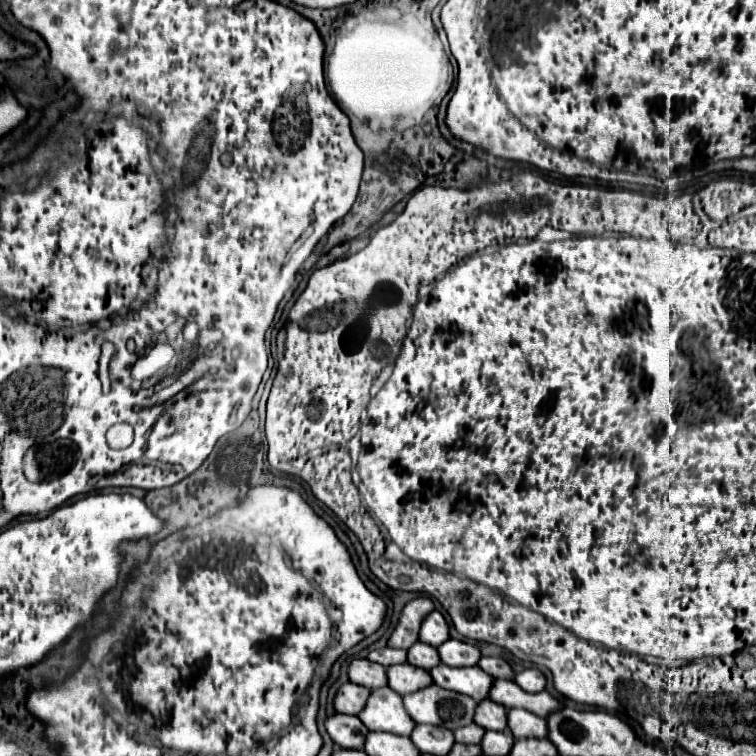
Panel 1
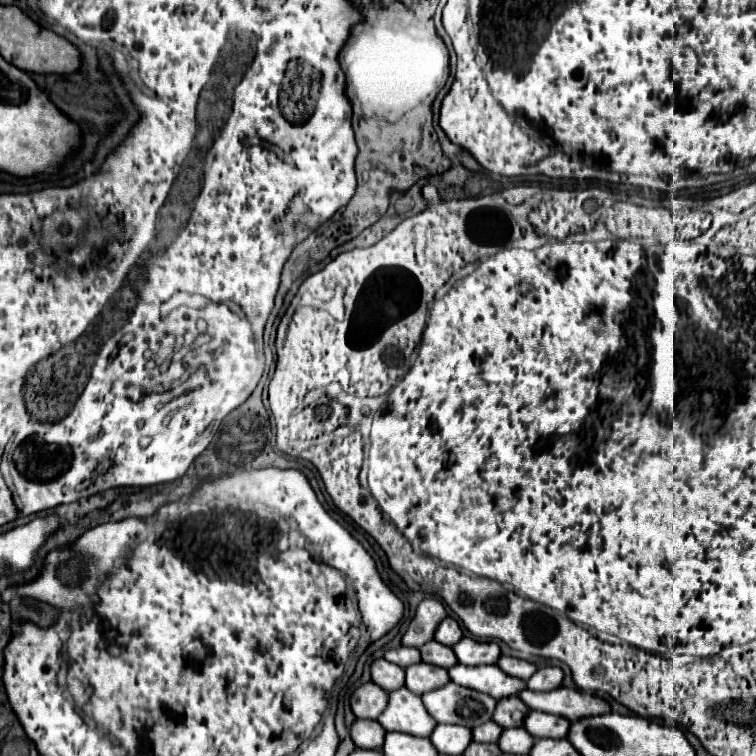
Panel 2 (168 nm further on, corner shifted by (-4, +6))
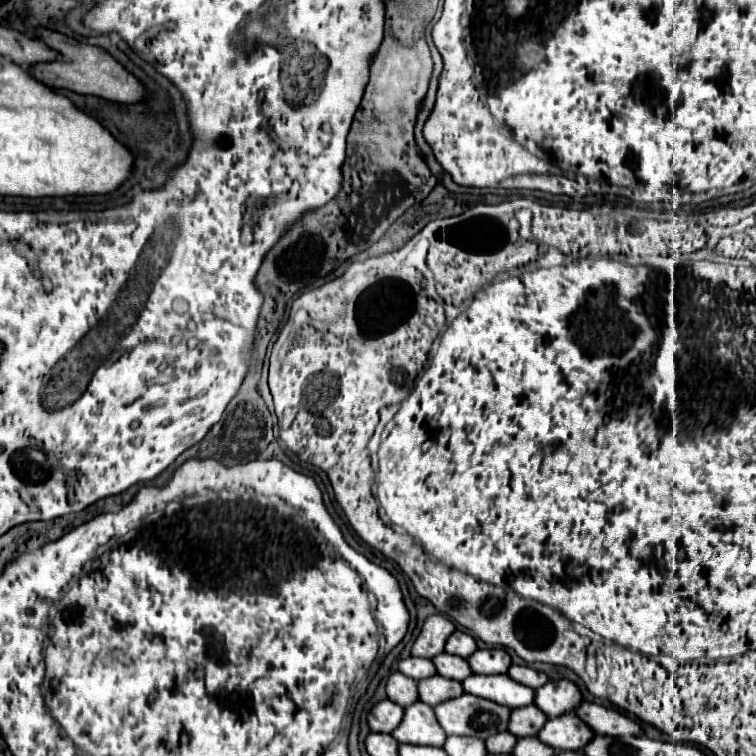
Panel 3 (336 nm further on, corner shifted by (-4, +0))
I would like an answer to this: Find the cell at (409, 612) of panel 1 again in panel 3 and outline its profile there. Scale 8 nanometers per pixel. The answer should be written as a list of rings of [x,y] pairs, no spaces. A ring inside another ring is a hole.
[[[441,614],[429,616],[423,624],[419,638],[413,644],[411,654],[421,656],[421,658],[435,658],[437,654],[443,652],[443,646],[453,632],[455,632],[455,624],[449,618]]]

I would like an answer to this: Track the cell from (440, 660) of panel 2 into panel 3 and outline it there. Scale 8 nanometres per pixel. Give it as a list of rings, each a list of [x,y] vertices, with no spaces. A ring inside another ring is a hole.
[[[439,654],[433,658],[433,664],[437,666],[437,674],[445,676],[445,678],[451,678],[451,680],[463,680],[467,676],[471,676],[471,666],[465,662],[465,658],[461,656],[453,656],[453,654]]]

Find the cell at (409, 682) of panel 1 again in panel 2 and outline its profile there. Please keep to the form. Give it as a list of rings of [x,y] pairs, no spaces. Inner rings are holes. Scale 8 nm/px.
[[[419,662],[419,664],[405,668],[405,686],[419,696],[423,692],[431,692],[435,688],[441,688],[447,682],[449,682],[449,674],[447,674],[447,670],[443,670],[439,666]]]

